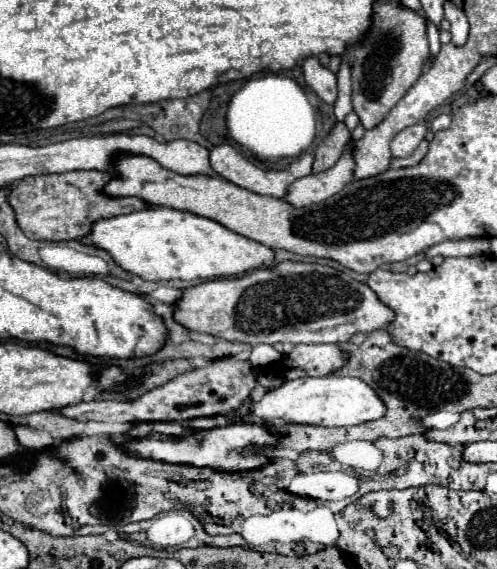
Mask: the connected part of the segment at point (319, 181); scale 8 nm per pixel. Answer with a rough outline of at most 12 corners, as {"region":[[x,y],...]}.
{"region":[[352,141],[338,163],[296,179],[284,201],[296,209],[336,195],[352,181]]}

